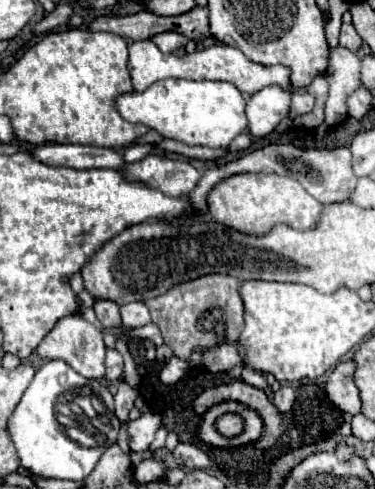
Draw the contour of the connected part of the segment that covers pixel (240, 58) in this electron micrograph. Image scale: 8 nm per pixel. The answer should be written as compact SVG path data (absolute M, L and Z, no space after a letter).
M134 41L130 47L130 61L128 61L128 71L132 77L132 85L134 91L142 93L146 91L152 83L162 81L162 79L170 79L170 77L180 77L180 79L212 79L212 81L228 81L234 83L242 93L254 95L258 93L262 87L266 85L280 85L280 87L290 87L288 83L288 75L290 69L288 67L262 67L260 63L252 63L248 61L242 51L238 51L236 47L230 45L212 45L208 49L200 49L194 51L190 55L178 57L178 55L164 55L154 43L150 41Z

